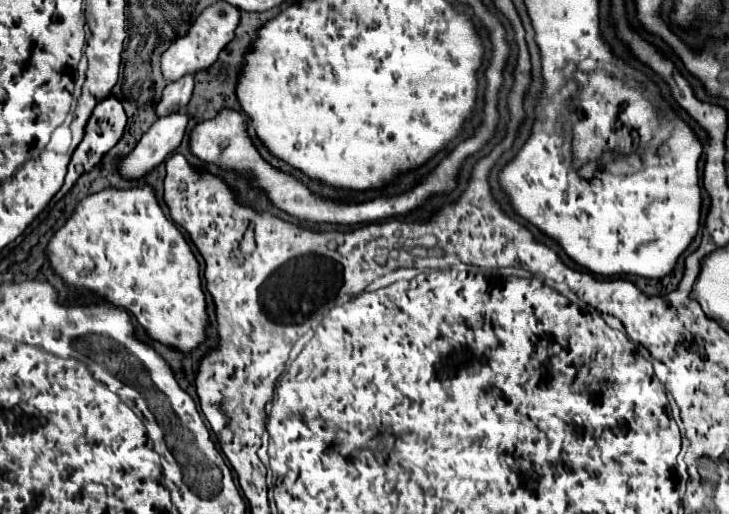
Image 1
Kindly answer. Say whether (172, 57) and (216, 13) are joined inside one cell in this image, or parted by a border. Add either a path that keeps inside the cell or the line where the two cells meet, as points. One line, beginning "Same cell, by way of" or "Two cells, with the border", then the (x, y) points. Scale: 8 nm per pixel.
Same cell, by way of (193, 36)

